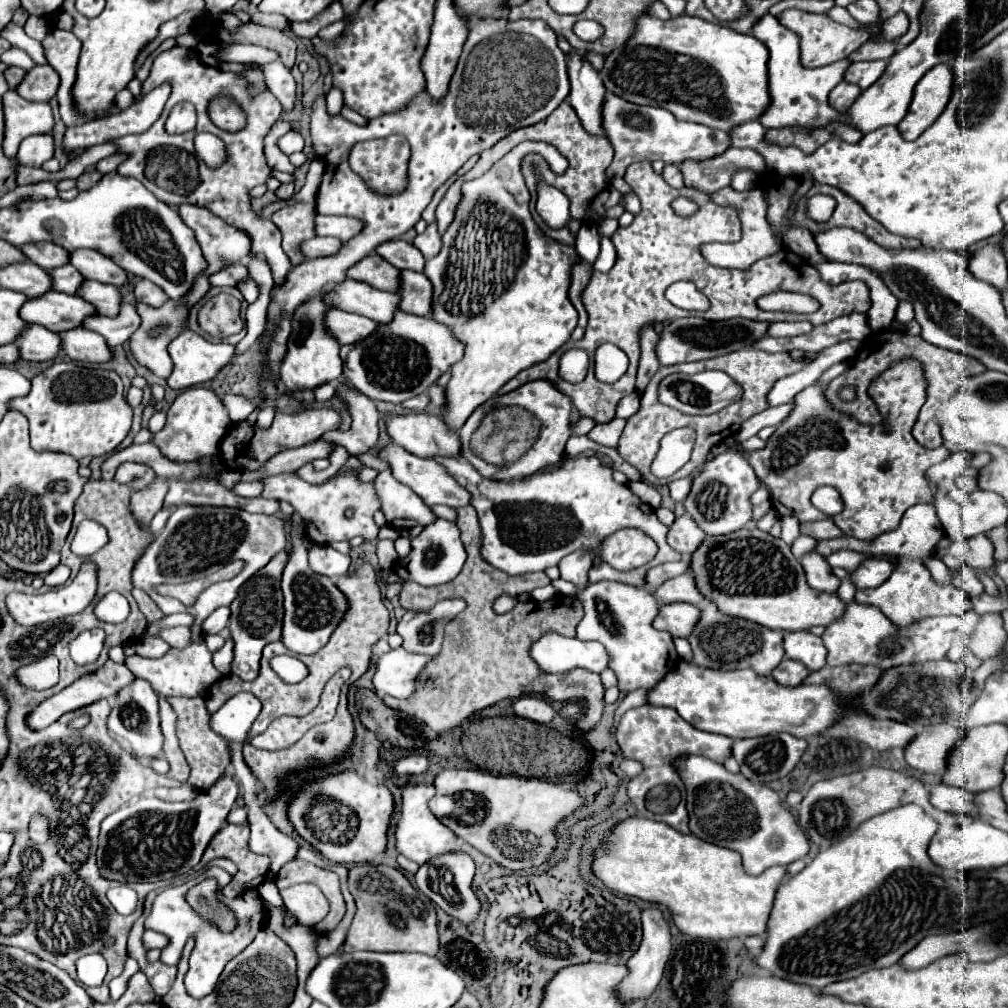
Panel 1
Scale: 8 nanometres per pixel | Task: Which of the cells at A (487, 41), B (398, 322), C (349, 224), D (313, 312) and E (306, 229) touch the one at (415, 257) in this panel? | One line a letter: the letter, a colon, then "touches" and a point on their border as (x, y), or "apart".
A: touches (386, 241)
B: apart
C: apart
D: apart
E: apart

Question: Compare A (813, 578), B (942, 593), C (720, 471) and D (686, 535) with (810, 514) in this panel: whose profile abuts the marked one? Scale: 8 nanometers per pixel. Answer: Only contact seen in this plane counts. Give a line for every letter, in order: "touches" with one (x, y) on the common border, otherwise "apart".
A: apart
B: touches (888, 531)
C: touches (749, 463)
D: apart

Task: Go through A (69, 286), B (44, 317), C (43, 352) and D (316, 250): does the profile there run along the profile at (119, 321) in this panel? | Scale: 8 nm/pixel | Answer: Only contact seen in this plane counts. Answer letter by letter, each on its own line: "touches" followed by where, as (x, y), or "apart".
A: apart
B: touches (86, 317)
C: apart
D: apart

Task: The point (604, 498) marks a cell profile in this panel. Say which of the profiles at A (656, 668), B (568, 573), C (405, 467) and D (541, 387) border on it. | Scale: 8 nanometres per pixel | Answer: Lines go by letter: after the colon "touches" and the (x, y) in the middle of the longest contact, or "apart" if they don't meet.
A: touches (617, 581)
B: touches (574, 551)
C: touches (454, 479)
D: touches (476, 469)

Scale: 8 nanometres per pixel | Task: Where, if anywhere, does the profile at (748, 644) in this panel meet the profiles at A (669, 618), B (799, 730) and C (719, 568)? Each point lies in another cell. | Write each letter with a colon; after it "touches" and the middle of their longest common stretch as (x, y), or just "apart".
A: touches (695, 624)
B: touches (730, 669)
C: touches (744, 618)

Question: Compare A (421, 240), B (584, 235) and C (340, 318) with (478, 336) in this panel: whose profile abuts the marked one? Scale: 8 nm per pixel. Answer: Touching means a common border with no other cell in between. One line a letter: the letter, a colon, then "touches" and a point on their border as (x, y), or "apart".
A: touches (438, 251)
B: touches (576, 254)
C: apart

